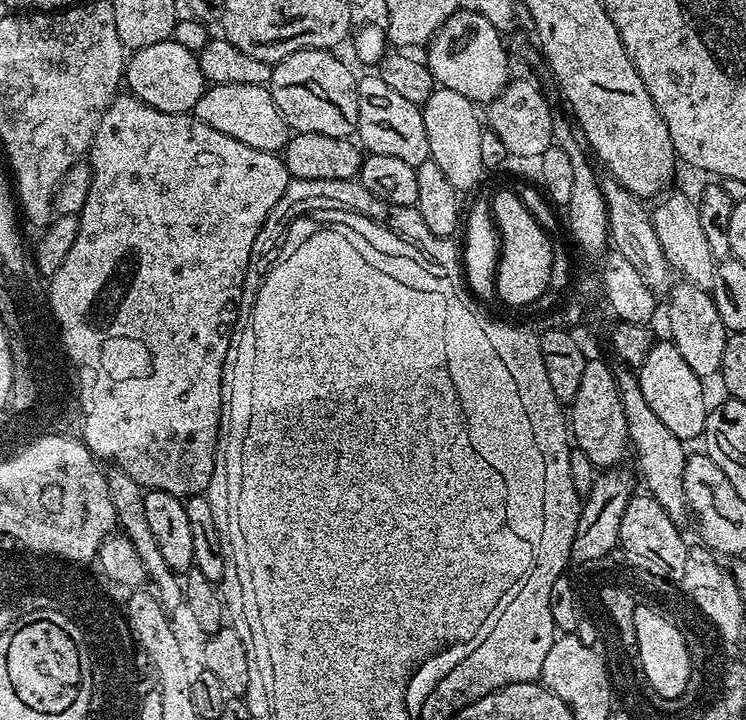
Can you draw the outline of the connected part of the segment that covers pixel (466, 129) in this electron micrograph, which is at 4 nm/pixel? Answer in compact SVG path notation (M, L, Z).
M436 86L430 94L430 98L422 105L424 114L424 125L426 126L426 142L430 142L429 157L438 166L438 170L442 170L442 174L446 174L450 186L454 186L457 192L467 194L472 192L480 184L480 179L486 176L486 170L482 166L482 116L478 113L477 105L473 104L470 98L462 98L462 94L449 88Z

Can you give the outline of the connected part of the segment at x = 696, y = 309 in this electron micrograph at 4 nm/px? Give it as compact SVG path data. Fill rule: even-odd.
M687 282L673 283L666 297L668 303L668 328L672 331L671 343L675 344L678 354L686 361L686 366L701 378L715 377L722 366L722 354L726 350L729 330L722 326L718 306L714 306L711 291Z

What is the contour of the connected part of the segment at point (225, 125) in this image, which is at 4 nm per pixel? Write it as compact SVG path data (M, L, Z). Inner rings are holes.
M230 82L205 87L202 98L198 98L196 103L194 115L206 122L210 130L238 138L238 142L246 142L246 146L254 146L254 150L280 154L290 139L288 123L282 118L270 90L263 84L245 86L242 82Z

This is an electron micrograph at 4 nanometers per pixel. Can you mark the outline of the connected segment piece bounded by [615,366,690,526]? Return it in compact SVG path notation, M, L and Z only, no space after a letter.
M620 366L615 369L618 390L622 394L622 410L626 410L626 426L628 427L628 438L631 451L636 451L636 460L640 463L640 472L644 475L644 484L647 495L653 496L670 514L672 521L678 525L687 525L690 520L686 494L682 490L682 474L689 458L689 453L684 452L685 441L682 441L660 421L646 398L642 398L642 386L640 377L631 367Z

